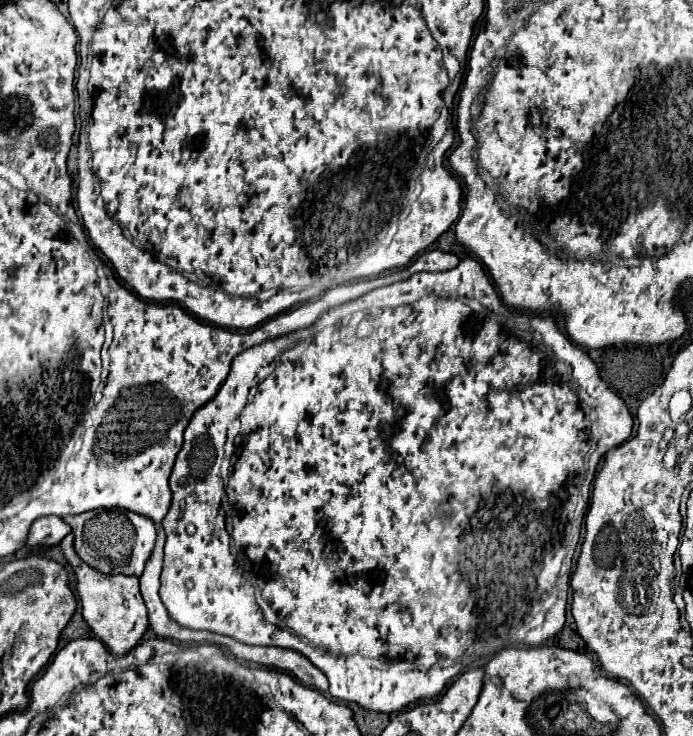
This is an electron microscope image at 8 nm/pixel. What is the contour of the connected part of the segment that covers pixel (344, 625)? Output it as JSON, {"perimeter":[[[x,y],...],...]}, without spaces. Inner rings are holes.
{"perimeter":[[[462,259],[452,271],[416,273],[404,283],[394,283],[362,295],[362,299],[356,299],[356,305],[360,305],[360,309],[340,313],[340,321],[318,321],[320,329],[300,329],[290,335],[290,339],[278,337],[246,349],[240,357],[236,357],[236,361],[232,361],[228,381],[216,397],[196,409],[184,431],[184,445],[170,475],[172,507],[162,519],[166,545],[160,573],[160,597],[170,617],[184,627],[224,633],[248,645],[294,649],[326,673],[330,681],[330,695],[334,699],[358,703],[364,709],[378,713],[394,713],[418,699],[436,699],[444,687],[474,660],[494,655],[508,646],[518,647],[517,643],[511,642],[511,635],[520,623],[520,630],[525,633],[521,645],[526,646],[542,645],[562,629],[566,619],[564,613],[572,558],[585,517],[580,516],[580,497],[584,515],[590,504],[590,487],[602,457],[612,447],[618,447],[630,438],[634,422],[624,401],[600,379],[594,361],[582,349],[572,347],[570,339],[556,325],[542,325],[542,321],[552,319],[516,317],[514,311],[506,311],[504,303],[500,307],[500,295],[478,259]],[[464,297],[478,299],[498,317],[514,317],[514,321],[462,321],[468,317],[468,309],[460,301]],[[239,434],[240,453],[236,455],[236,465],[228,477],[230,503],[234,507],[230,537],[226,531],[226,513],[220,505],[226,493],[220,477],[220,465],[222,459],[231,460]]]}

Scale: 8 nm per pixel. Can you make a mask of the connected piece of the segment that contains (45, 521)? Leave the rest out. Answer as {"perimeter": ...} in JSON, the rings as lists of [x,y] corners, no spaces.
{"perimeter":[[[40,517],[32,523],[28,545],[58,545],[68,535],[68,525],[60,517]]]}

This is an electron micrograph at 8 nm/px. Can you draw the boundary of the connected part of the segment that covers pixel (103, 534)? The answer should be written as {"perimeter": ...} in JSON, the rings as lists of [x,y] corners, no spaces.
{"perimeter":[[[96,511],[64,517],[64,521],[72,527],[76,535],[74,547],[78,557],[102,573],[124,573],[140,577],[144,563],[148,561],[154,547],[156,539],[154,521],[144,515],[136,515],[132,511],[126,513],[128,519],[94,519],[94,515]]]}

